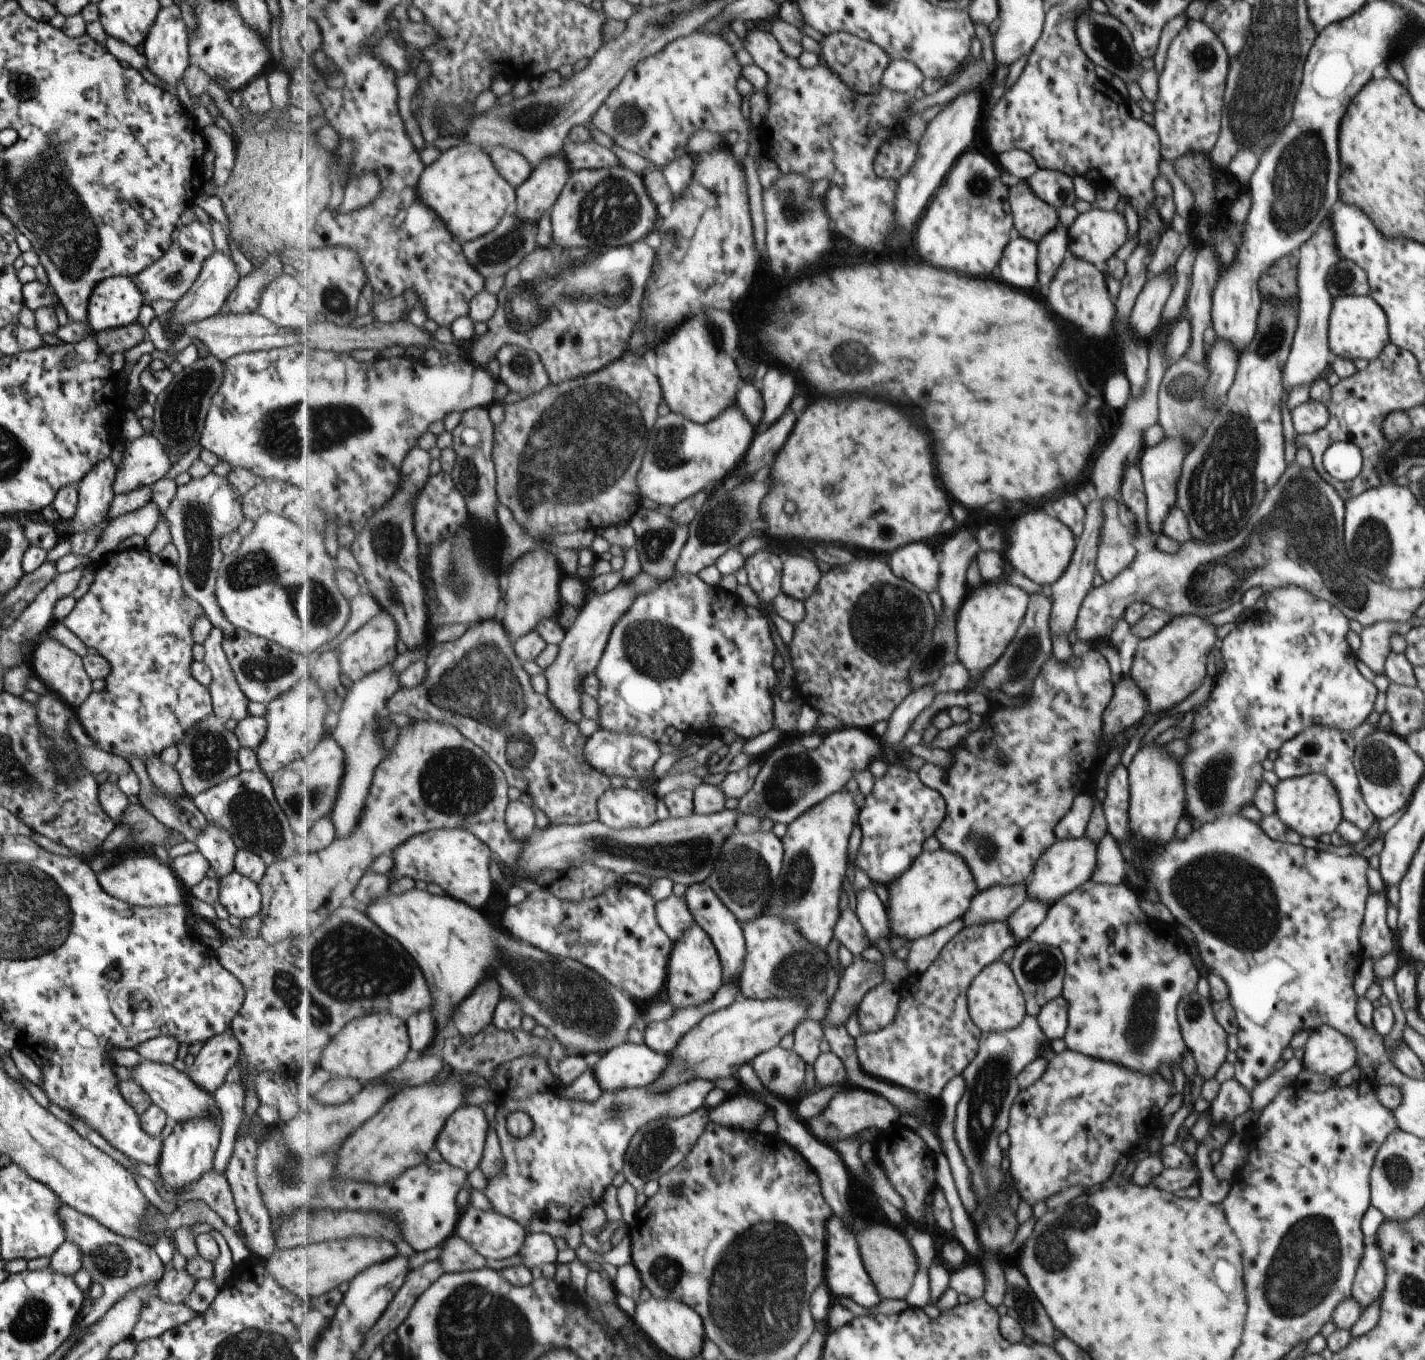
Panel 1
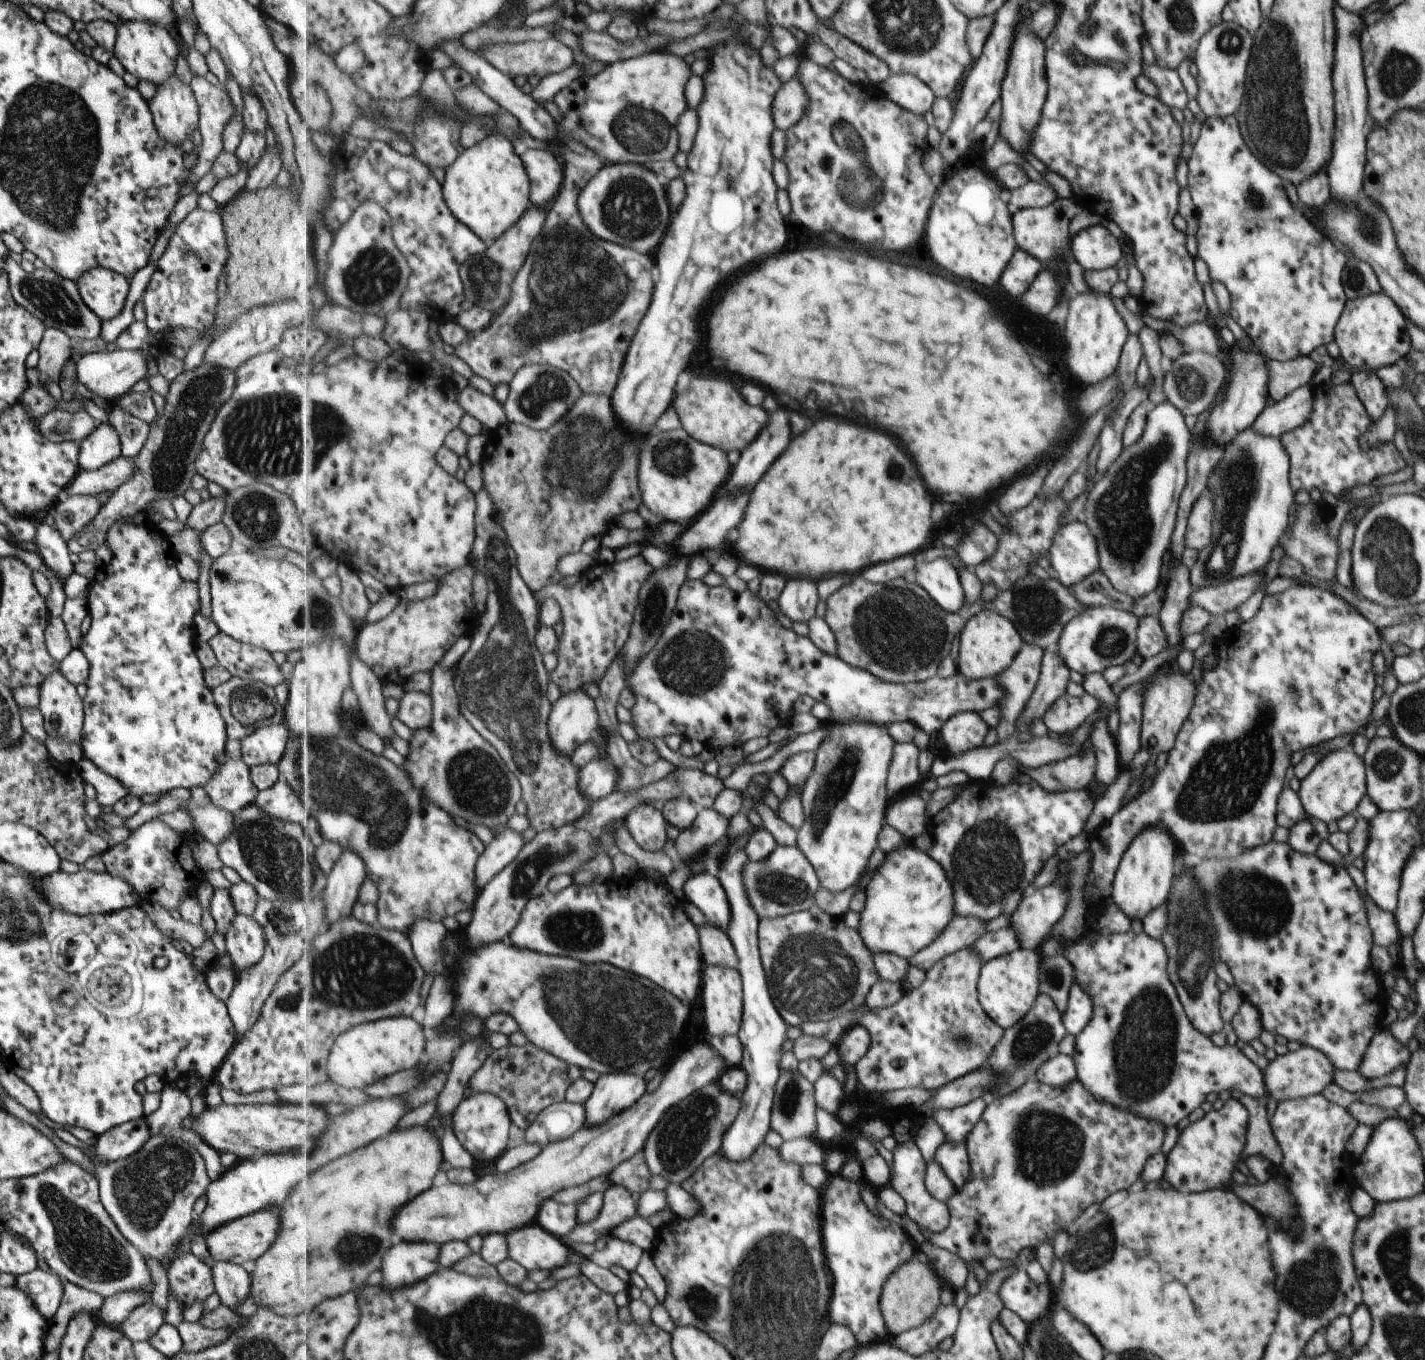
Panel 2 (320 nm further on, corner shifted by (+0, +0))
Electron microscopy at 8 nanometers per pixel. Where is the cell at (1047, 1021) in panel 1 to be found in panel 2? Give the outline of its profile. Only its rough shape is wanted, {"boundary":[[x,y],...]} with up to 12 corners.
{"boundary":[[1072,979],[1065,1012],[1067,1034],[1083,1030],[1092,1015],[1088,994]]}

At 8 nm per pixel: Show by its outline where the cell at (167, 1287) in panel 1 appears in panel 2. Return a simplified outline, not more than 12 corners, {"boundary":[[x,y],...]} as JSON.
{"boundary":[[147,1301],[128,1312],[119,1330],[132,1343],[147,1342],[164,1313]]}

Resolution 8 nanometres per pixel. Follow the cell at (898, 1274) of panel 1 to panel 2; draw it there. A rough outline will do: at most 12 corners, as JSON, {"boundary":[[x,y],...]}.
{"boundary":[[930,1263],[901,1265],[880,1303],[891,1337],[923,1326],[942,1305]]}

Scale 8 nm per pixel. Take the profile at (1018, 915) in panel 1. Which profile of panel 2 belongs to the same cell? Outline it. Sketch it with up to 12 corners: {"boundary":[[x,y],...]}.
{"boundary":[[1010,927],[985,931],[972,944],[983,964],[1015,951]]}

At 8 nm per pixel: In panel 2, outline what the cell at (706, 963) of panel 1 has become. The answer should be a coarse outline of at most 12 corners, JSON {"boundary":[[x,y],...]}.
{"boundary":[[704,966],[703,1026],[739,1034],[744,1023],[741,973]]}

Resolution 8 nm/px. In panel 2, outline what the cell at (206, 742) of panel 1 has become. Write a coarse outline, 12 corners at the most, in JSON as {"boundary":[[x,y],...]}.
{"boundary":[[225,756],[202,786],[211,804],[234,814],[255,800],[249,767]]}

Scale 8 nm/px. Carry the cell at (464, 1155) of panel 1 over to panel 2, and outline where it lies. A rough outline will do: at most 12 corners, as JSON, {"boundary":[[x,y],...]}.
{"boundary":[[475,1093],[453,1132],[479,1160],[508,1150],[512,1116],[493,1093]]}

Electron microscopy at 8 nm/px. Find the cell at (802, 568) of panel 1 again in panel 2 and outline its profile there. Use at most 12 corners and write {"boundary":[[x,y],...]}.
{"boundary":[[791,580],[776,607],[791,622],[817,616],[818,584]]}

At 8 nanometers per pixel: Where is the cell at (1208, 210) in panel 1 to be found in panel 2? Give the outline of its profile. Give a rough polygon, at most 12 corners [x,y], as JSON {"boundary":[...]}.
{"boundary":[[1236,117],[1187,159],[1196,255],[1267,360],[1326,346],[1348,255]]}

